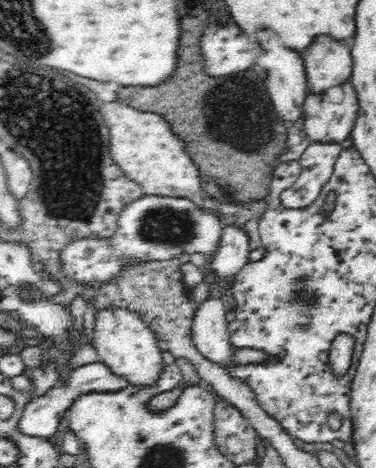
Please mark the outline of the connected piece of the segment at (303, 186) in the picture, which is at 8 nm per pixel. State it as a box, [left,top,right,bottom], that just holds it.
[280,141,342,209]

